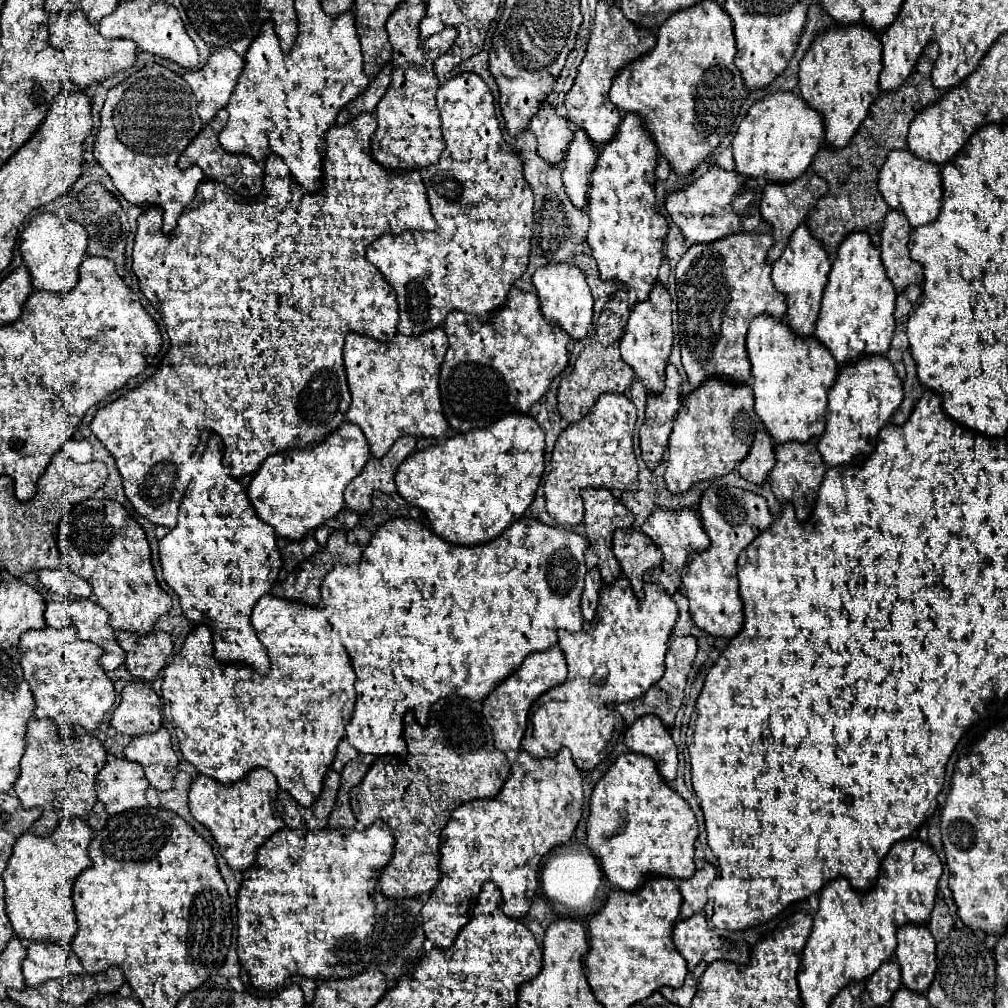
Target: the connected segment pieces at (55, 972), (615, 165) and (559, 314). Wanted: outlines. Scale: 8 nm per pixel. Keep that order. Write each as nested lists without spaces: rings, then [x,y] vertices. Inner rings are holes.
[[[41,941],[27,943],[23,975],[29,987],[49,979],[61,979],[79,973],[83,973],[83,967],[71,949],[65,949],[59,943],[41,943]]]
[[[625,115],[617,133],[603,145],[589,189],[589,233],[587,243],[599,265],[601,279],[619,279],[637,291],[637,299],[649,297],[663,259],[667,219],[655,211],[655,165],[657,147],[651,131],[643,131],[639,115]]]
[[[569,263],[539,267],[539,271],[533,273],[533,285],[541,301],[543,317],[549,323],[563,327],[573,339],[581,339],[587,335],[591,319],[593,319],[593,295],[587,287],[587,279],[583,271],[579,271],[577,267],[571,267]]]

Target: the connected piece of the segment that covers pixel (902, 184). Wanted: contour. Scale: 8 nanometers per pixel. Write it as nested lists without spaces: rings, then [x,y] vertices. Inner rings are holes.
[[[893,149],[887,155],[885,165],[879,171],[879,191],[885,203],[897,211],[903,211],[911,227],[921,227],[937,219],[941,209],[941,167],[937,163],[927,163],[917,155],[911,155],[909,149]]]

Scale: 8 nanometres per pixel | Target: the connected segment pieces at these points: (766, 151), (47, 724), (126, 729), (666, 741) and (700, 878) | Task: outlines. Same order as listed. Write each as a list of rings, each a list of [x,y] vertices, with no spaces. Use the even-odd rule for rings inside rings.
[[[775,91],[759,99],[741,121],[733,139],[735,169],[741,175],[785,183],[799,177],[809,167],[823,141],[825,123],[821,113],[793,91]]]
[[[29,719],[27,723],[27,749],[21,759],[21,773],[15,781],[15,795],[21,799],[25,809],[39,807],[43,813],[33,823],[37,835],[53,833],[65,817],[85,817],[97,803],[95,775],[105,767],[107,751],[97,737],[73,727],[71,745],[59,737],[57,727],[51,719]]]
[[[129,681],[121,691],[119,707],[111,713],[111,725],[131,737],[157,731],[161,727],[161,699],[153,687]]]
[[[655,715],[639,717],[625,733],[625,745],[633,753],[651,757],[657,763],[659,773],[667,783],[675,779],[677,773],[677,749],[665,729],[665,725]]]
[[[701,859],[695,861],[697,871],[691,879],[679,879],[679,891],[683,895],[683,905],[681,905],[681,919],[689,919],[693,913],[701,911],[703,905],[707,903],[707,887],[709,883],[717,877],[717,869]]]

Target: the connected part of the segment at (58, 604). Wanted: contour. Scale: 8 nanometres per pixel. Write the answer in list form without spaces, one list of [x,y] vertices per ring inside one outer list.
[[[53,601],[53,603],[49,603],[47,609],[45,609],[45,621],[47,621],[47,625],[55,627],[55,629],[67,627],[71,623],[71,619],[67,615],[67,607],[69,607],[67,601]]]

